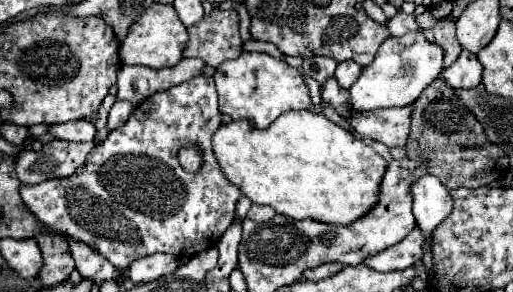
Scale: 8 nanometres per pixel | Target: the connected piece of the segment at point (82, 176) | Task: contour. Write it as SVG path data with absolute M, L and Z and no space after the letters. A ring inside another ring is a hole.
M197 75L181 85L155 93L137 105L125 125L111 131L105 141L93 147L77 173L65 179L21 185L21 197L41 223L87 243L119 269L127 269L137 257L153 253L193 257L219 243L219 237L223 237L235 219L235 203L241 197L241 191L225 179L211 153L211 135L221 125L219 115L213 77ZM187 145L195 145L201 151L203 165L197 173L187 173L179 163L179 149Z

